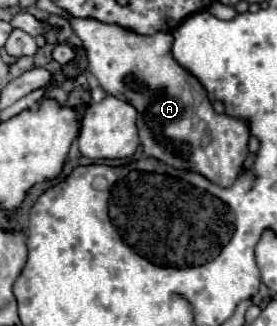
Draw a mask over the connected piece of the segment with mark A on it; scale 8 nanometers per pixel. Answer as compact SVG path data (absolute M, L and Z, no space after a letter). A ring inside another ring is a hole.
M74 17L70 19L70 25L76 31L76 35L82 39L82 45L88 55L88 69L98 79L100 87L108 95L124 99L136 107L140 141L148 157L160 159L162 163L172 165L176 169L196 171L220 187L230 187L234 183L248 155L248 137L250 137L248 125L240 119L218 115L212 109L204 87L196 81L196 77L192 77L174 61L170 51L172 47L170 33L136 35L118 25L106 25L94 19L74 19Z

